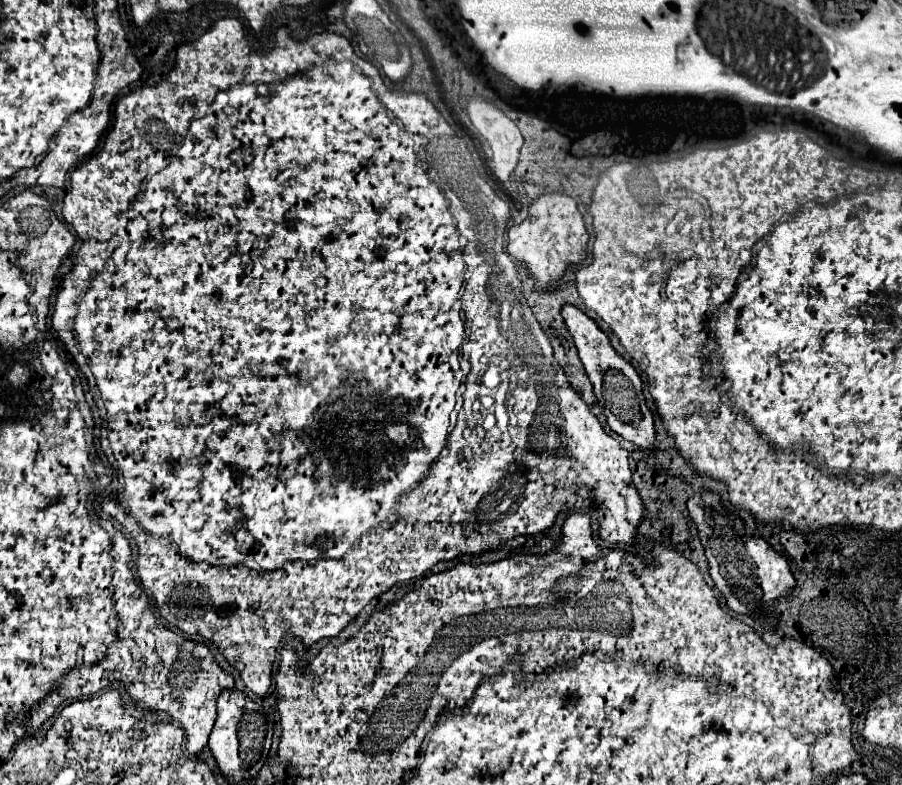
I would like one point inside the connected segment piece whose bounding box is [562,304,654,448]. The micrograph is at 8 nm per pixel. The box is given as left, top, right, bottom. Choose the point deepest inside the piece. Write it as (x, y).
(617, 386)

